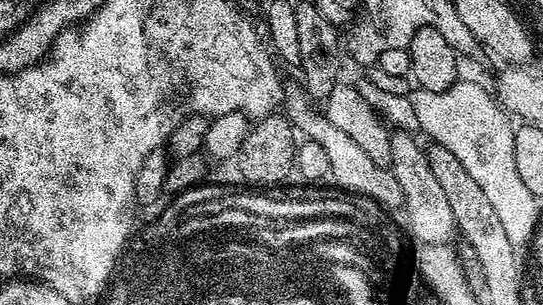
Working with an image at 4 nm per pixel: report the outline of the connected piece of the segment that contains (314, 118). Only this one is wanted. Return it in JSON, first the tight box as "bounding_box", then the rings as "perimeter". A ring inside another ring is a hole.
{"bounding_box":[284,86,403,209],"perimeter":[[[302,86],[297,88],[287,87],[284,92],[284,115],[305,139],[317,142],[328,154],[328,162],[332,165],[330,180],[341,191],[351,192],[356,195],[367,195],[369,199],[378,203],[382,209],[401,209],[403,207],[400,183],[396,182],[391,170],[385,163],[368,158],[364,150],[360,150],[358,143],[353,138],[348,138],[344,130],[338,129],[332,122],[328,122],[325,111],[316,109],[315,101]]]}

